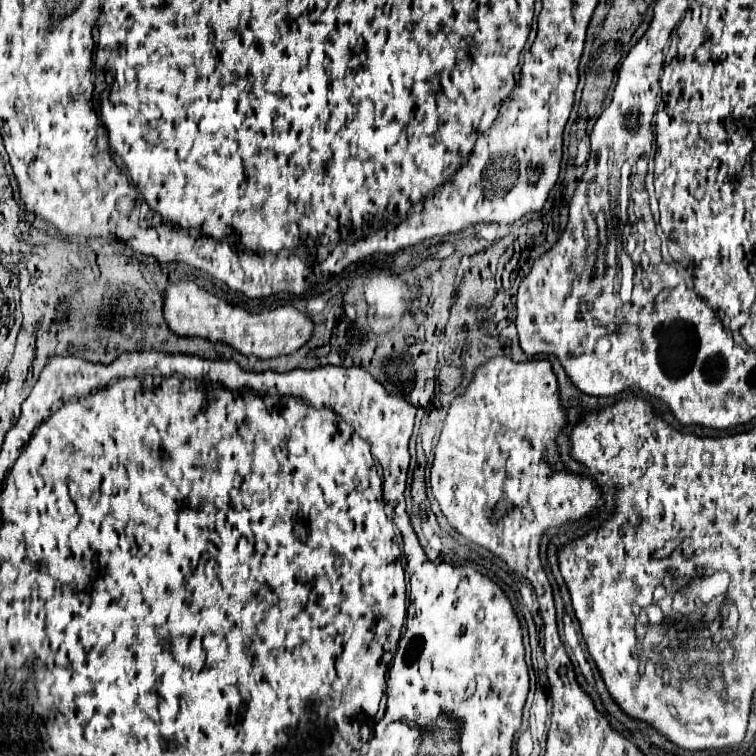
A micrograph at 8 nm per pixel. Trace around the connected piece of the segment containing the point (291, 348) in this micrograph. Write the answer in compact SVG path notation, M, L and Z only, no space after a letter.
M192 279L170 283L164 289L162 297L164 297L164 319L170 331L178 335L204 337L212 343L226 343L246 357L254 355L258 359L272 359L294 353L312 337L314 329L312 317L298 311L292 305L260 313L248 313L240 307L230 305L226 299L220 299L214 293L206 291Z

